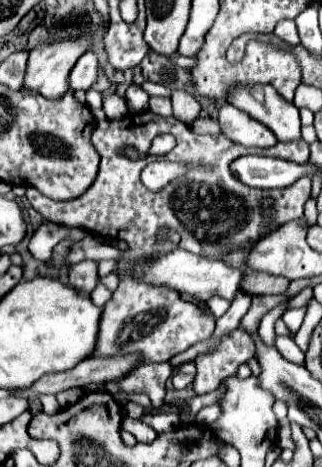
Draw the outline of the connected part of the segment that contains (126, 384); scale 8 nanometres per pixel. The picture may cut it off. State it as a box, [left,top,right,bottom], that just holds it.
[104,363,172,409]

